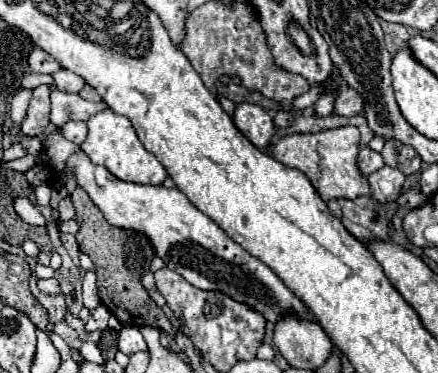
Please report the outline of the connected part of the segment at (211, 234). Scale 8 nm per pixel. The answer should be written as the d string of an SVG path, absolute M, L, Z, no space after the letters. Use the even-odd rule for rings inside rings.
M78 151L68 159L66 175L70 173L76 175L78 185L100 207L110 225L144 233L150 239L156 255L164 261L164 265L168 269L174 269L186 281L190 281L190 285L202 291L226 293L248 309L262 313L262 317L270 323L278 323L286 313L310 317L310 321L316 321L308 307L280 281L280 277L268 265L264 265L260 259L252 257L238 243L234 243L208 215L198 211L176 187L166 189L162 185L126 183L114 177L106 167L94 165L84 151Z

